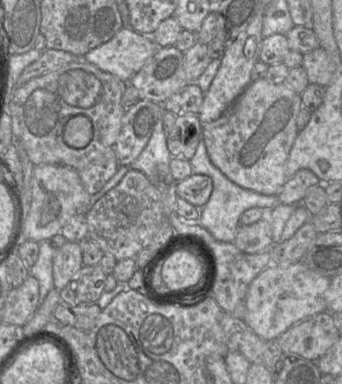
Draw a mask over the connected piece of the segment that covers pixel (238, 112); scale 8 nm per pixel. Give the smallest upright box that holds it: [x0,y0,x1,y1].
[203,77,301,196]

